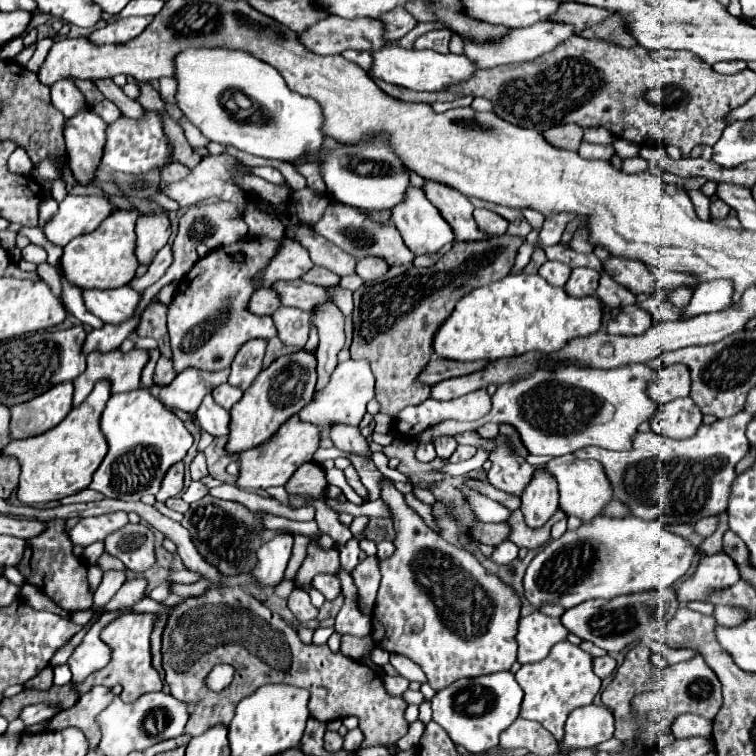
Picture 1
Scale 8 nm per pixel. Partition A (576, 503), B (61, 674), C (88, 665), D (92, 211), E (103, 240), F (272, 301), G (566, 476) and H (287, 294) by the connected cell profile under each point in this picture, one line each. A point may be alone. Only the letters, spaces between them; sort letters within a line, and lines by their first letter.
A G
B
C
D
E
F
H

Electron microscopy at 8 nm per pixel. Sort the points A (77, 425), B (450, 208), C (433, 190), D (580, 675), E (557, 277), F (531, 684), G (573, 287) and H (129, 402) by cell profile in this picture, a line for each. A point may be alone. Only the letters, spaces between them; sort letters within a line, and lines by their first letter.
A
B C
D F
E
G
H

